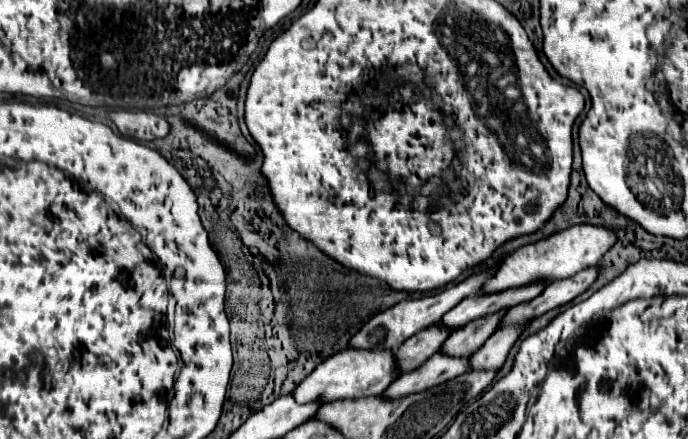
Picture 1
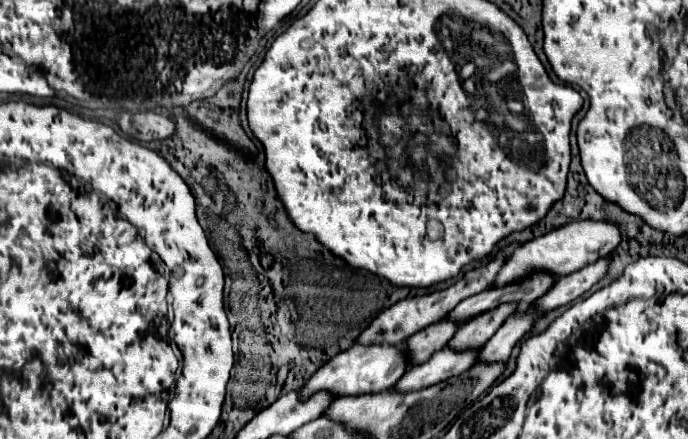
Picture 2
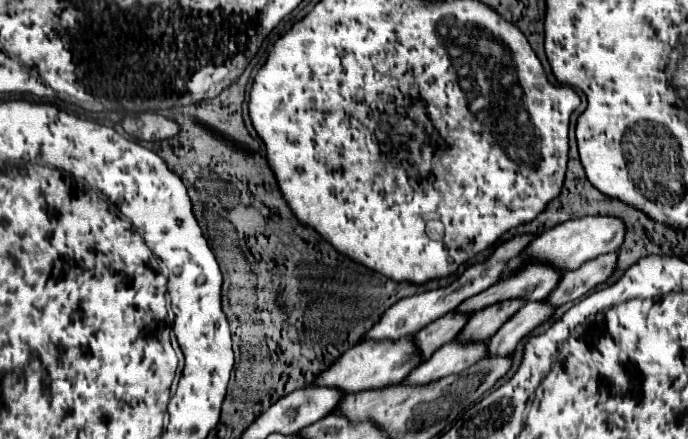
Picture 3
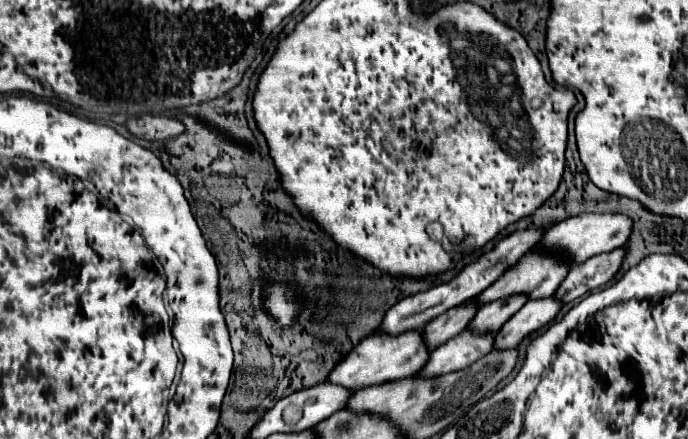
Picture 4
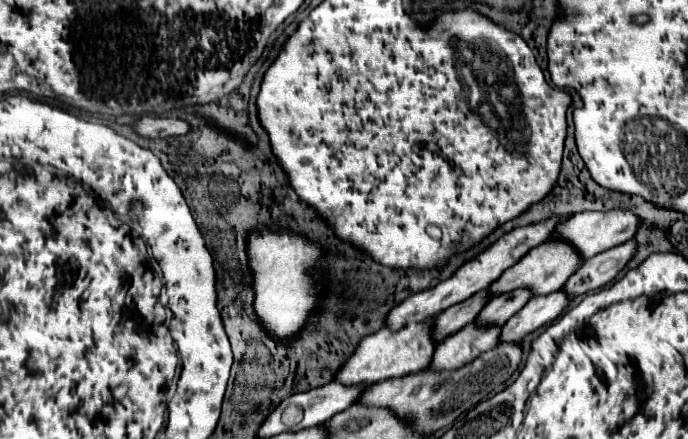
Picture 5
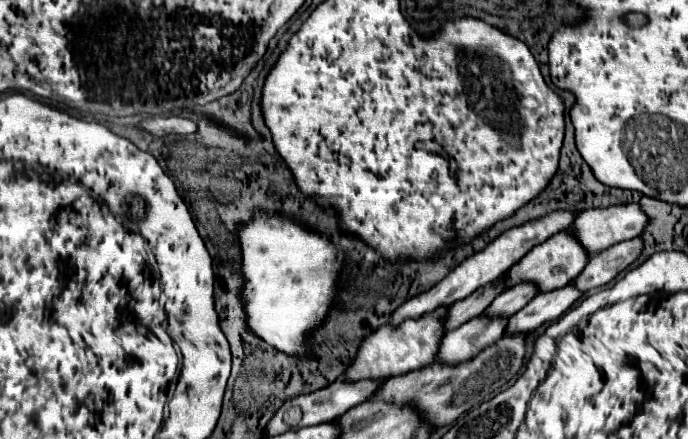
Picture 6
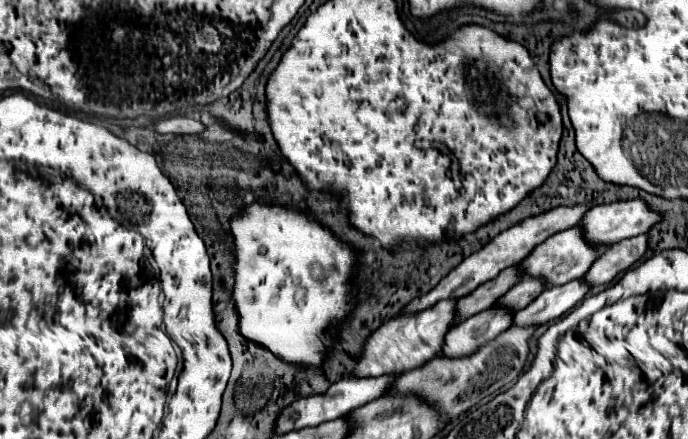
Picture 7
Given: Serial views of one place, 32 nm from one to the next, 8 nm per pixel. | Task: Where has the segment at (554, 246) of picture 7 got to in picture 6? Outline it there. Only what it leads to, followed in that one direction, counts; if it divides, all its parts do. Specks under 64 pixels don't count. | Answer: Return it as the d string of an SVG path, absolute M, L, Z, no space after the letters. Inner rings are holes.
M564 230L564 232L558 232L556 236L548 238L546 242L538 244L536 248L532 248L528 252L528 256L524 256L516 266L512 266L508 270L508 286L514 286L518 282L534 282L540 286L540 292L548 292L548 290L554 290L554 288L562 288L564 284L568 284L570 280L574 280L576 276L582 274L582 270L586 268L586 264L590 262L592 254L580 244L580 240L570 232L570 230Z

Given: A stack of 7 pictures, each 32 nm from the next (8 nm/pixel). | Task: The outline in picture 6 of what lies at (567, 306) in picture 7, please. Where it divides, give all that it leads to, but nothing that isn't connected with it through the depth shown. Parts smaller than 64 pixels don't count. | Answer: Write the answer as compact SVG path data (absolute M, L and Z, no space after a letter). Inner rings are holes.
M572 282L552 292L540 292L536 298L530 300L530 304L510 316L506 332L532 332L546 322L554 322L564 312L568 312L582 296L584 292L580 292L578 286Z

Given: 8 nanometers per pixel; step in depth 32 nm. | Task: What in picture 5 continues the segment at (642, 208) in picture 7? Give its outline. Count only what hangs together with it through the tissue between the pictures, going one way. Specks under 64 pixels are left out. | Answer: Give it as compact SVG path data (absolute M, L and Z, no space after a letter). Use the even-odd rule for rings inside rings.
M614 208L608 212L580 212L580 214L574 214L568 222L560 224L560 228L556 228L556 232L552 236L570 240L578 248L578 252L582 252L582 256L590 258L612 246L632 240L636 236L640 224L642 224L642 220L638 214L634 214L634 210L616 210Z

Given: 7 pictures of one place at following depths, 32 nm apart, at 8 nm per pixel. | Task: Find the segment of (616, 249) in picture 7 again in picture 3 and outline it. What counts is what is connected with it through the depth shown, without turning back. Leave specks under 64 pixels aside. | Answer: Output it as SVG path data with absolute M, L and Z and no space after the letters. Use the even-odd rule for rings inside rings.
M618 252L602 254L596 260L588 260L584 266L572 270L572 272L566 272L564 278L560 280L558 288L548 296L548 302L554 302L554 306L560 306L560 304L578 300L588 290L606 282L618 266L618 256L616 254Z

